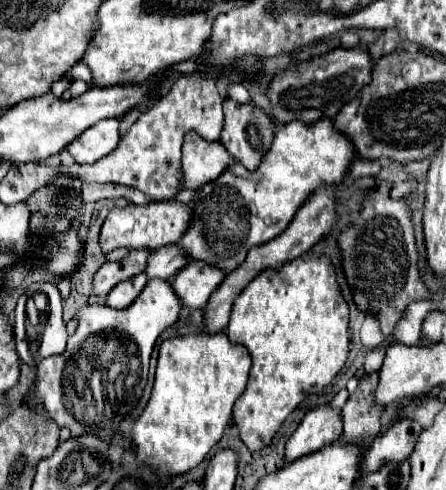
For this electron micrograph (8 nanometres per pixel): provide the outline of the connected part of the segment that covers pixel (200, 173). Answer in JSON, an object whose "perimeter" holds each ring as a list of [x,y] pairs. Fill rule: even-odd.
{"perimeter":[[[191,130],[183,140],[181,186],[199,190],[203,182],[215,180],[231,162],[233,160],[221,142],[209,142]]]}

